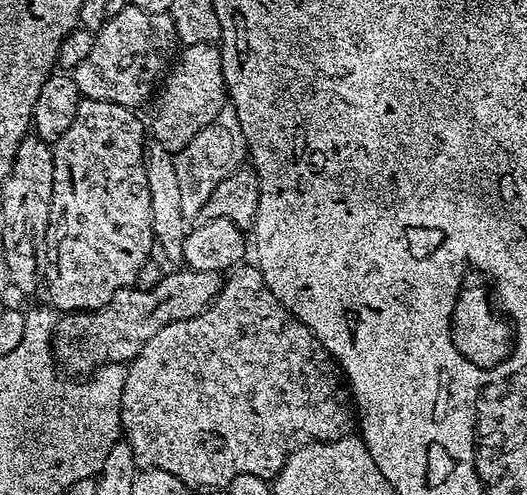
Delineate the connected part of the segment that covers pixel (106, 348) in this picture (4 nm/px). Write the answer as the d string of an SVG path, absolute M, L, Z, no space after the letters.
M172 270L169 276L168 273L161 275L159 282L152 288L133 286L118 290L118 294L114 294L114 298L110 298L110 302L104 308L93 312L74 312L61 315L56 321L56 330L52 334L52 355L57 365L65 373L73 372L73 374L68 374L76 378L87 377L103 368L105 364L127 365L140 353L145 342L154 338L154 334L158 334L158 330L162 330L162 326L170 326L170 322L182 322L186 318L198 318L198 314L206 311L220 293L225 277L219 272L210 270L176 271L180 270Z

